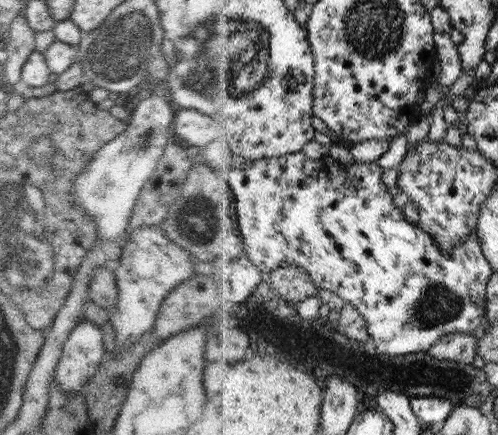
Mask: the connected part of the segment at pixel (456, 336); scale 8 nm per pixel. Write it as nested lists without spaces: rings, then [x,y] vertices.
[[[454,333],[442,337],[431,350],[438,358],[470,364],[477,356],[478,343],[473,334]]]

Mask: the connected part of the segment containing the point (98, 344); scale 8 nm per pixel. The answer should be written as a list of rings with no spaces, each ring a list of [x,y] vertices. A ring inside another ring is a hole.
[[[84,318],[70,332],[61,351],[56,381],[65,392],[82,392],[103,360],[102,330]]]

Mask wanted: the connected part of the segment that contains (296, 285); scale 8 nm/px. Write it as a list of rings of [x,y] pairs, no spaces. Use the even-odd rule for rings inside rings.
[[[283,266],[274,271],[269,278],[272,286],[295,307],[310,297],[318,296],[319,288],[315,286],[310,274],[301,266]]]

